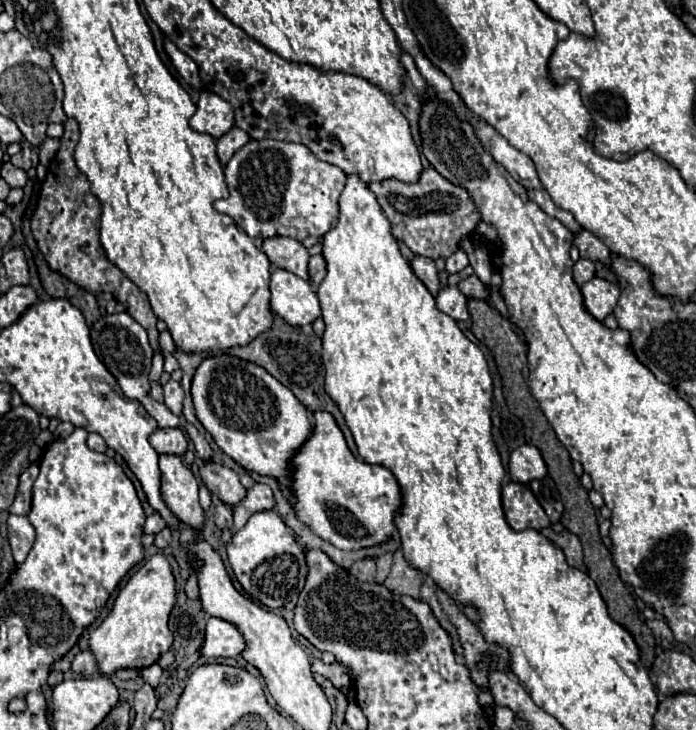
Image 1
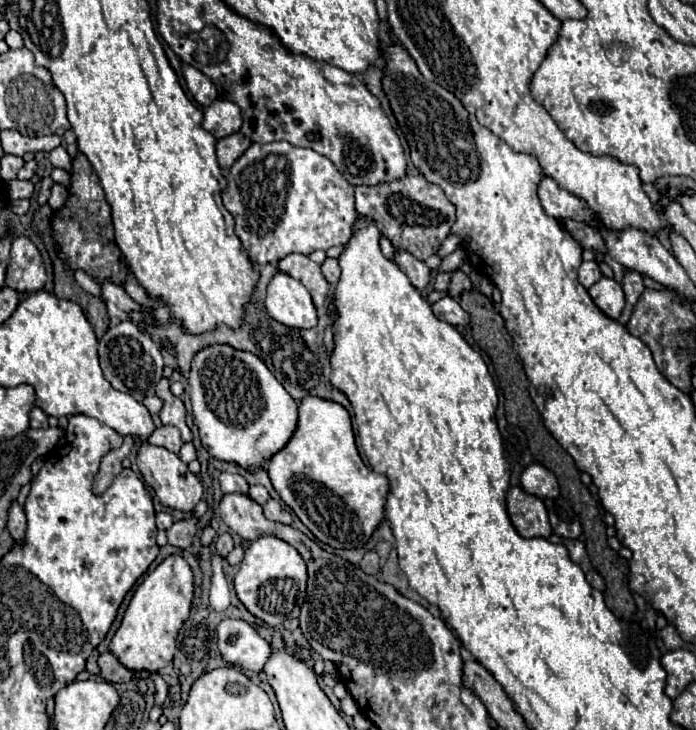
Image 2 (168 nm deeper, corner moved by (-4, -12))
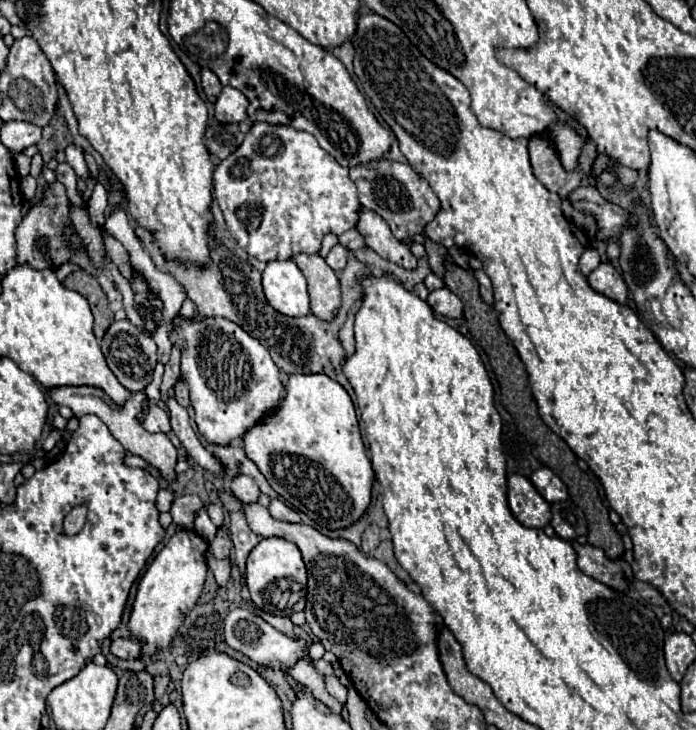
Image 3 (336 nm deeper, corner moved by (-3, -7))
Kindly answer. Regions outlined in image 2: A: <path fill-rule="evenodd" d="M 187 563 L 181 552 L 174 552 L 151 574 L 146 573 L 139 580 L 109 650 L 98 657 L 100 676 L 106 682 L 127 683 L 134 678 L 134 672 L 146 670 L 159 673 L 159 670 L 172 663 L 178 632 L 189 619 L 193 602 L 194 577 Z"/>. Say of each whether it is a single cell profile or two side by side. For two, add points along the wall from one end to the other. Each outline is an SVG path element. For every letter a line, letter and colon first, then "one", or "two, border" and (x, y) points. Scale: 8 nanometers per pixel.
A: two, border (108, 651), (121, 662), (133, 673)

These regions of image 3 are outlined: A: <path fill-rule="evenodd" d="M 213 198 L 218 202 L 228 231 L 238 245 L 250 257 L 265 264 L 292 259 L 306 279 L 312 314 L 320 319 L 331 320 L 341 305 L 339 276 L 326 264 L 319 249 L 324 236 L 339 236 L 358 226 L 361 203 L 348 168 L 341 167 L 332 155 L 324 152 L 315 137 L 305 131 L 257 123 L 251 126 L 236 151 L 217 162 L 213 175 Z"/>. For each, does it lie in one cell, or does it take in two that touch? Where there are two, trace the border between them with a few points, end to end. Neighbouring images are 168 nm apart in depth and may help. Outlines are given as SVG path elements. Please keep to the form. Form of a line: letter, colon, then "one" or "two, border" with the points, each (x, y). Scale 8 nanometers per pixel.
A: two, border (318, 254), (299, 252), (291, 258)

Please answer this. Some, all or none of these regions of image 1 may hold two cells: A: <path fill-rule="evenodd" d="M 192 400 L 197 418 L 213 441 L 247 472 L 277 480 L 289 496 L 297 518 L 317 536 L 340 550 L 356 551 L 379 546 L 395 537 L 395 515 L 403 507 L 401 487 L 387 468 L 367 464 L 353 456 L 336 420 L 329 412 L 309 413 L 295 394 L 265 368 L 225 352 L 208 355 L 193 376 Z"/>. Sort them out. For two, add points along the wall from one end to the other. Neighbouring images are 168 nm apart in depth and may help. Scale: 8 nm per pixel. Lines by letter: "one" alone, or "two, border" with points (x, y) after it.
A: two, border (311, 414), (312, 431), (290, 462), (293, 471), (289, 496)

